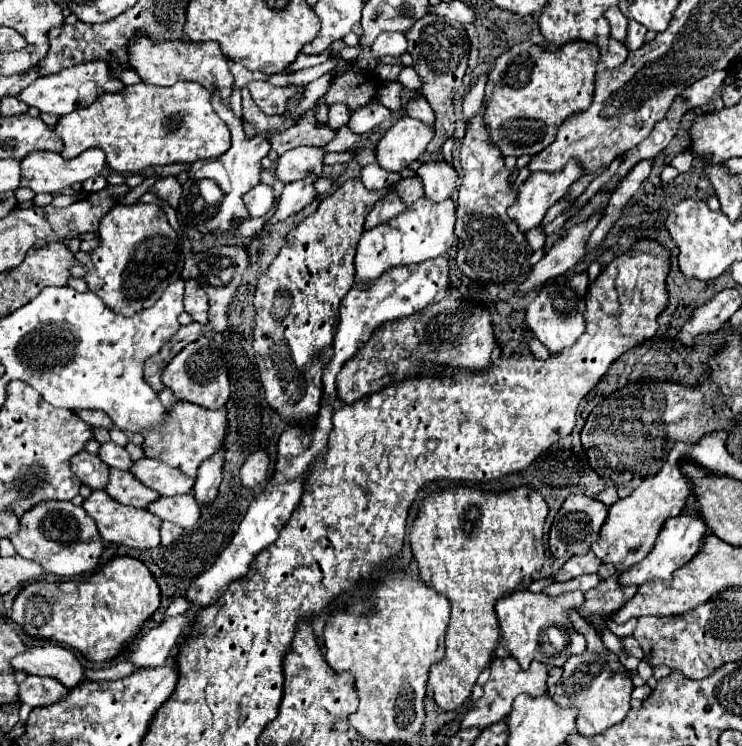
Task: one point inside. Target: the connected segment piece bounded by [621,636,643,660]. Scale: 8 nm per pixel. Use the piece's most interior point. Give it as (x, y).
(631, 645)

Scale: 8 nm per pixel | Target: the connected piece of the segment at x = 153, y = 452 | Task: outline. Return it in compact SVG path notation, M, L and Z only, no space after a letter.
M189 401L177 403L173 409L169 409L169 425L161 429L161 433L143 433L143 451L147 457L159 459L171 467L181 469L183 473L189 473L189 477L197 477L199 465L215 455L229 433L229 419L227 409L205 409L201 405L193 405Z

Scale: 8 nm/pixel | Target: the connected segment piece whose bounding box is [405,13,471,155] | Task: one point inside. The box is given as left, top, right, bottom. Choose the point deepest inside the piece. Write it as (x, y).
(440, 48)

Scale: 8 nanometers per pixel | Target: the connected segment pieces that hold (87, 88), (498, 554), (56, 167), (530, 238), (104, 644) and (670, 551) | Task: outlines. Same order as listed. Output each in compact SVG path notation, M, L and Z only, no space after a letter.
M93 59L89 63L69 67L59 73L39 77L35 83L31 83L27 89L23 89L17 95L17 99L31 105L31 107L37 107L43 113L53 113L53 115L61 117L65 113L79 109L79 107L89 107L93 101L97 101L105 93L115 93L121 89L123 89L123 83L113 77L109 65L103 59Z
M457 487L437 491L423 501L421 513L415 519L409 535L413 557L419 565L419 575L425 585L445 595L451 603L451 621L445 637L445 657L429 671L429 685L433 687L435 703L443 711L455 711L471 695L471 689L475 687L479 675L489 667L493 659L501 635L495 603L505 597L507 591L527 589L535 581L535 573L539 573L539 569L543 567L545 549L541 537L547 513L549 507L545 499L529 487L517 487L505 493L485 493L473 487Z
M89 149L81 153L77 159L63 159L59 153L51 151L33 151L29 157L21 161L21 187L29 187L35 193L57 193L65 187L71 187L75 183L83 183L89 177L97 177L103 173L107 161L105 153L101 149Z
M541 225L535 227L535 229L531 229L525 237L527 237L527 243L529 243L529 247L533 251L539 251L543 247L543 243L545 243L545 231L543 231Z
M115 557L93 575L81 577L79 581L61 581L61 583L37 581L25 585L13 603L11 617L27 635L65 643L71 649L81 651L91 661L109 661L119 655L119 651L133 635L139 633L143 621L157 611L159 603L161 603L161 589L149 575L149 569L133 557Z
M679 515L679 517L673 517L673 519L665 521L665 525L661 529L661 537L657 537L657 545L653 547L653 553L649 553L649 557L645 557L645 561L641 561L641 563L633 565L631 569L619 573L619 585L621 587L627 587L627 585L641 587L645 583L659 581L659 579L669 581L669 577L673 575L673 571L679 569L681 565L685 565L699 551L705 533L707 533L707 527L701 521L701 517Z

